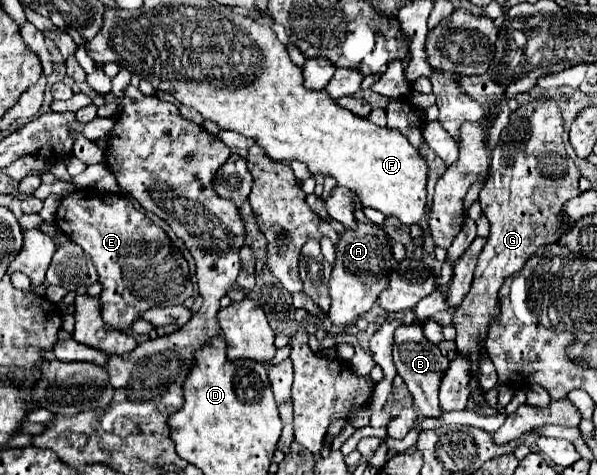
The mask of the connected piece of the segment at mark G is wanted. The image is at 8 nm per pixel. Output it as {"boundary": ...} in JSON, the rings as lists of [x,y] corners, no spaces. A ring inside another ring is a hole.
{"boundary":[[[537,100],[533,104],[519,106],[509,116],[509,124],[491,152],[491,172],[479,194],[483,214],[491,222],[491,234],[479,254],[473,286],[453,316],[453,326],[457,330],[455,344],[459,352],[469,354],[473,362],[471,388],[477,400],[481,400],[479,386],[475,382],[479,360],[477,338],[485,338],[487,324],[497,316],[497,292],[503,280],[519,272],[539,246],[557,242],[563,232],[571,228],[571,224],[567,226],[561,222],[561,206],[581,194],[581,174],[575,162],[567,156],[561,134],[563,120],[557,104]]]}

